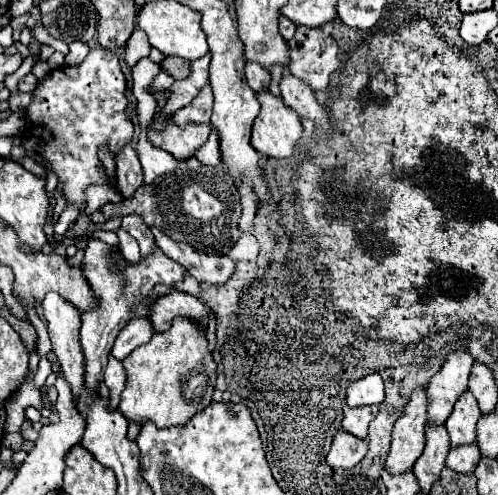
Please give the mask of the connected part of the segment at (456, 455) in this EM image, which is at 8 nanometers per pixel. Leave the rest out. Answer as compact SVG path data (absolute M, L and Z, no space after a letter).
M477 442L455 446L455 448L449 450L447 468L459 470L463 474L471 474L475 470L479 458L481 458L481 454L479 454L479 448L477 448Z

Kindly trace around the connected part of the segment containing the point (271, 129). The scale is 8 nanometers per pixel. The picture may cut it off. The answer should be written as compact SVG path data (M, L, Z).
M269 90L259 92L257 100L261 104L261 112L253 124L251 146L263 156L289 158L303 132L299 114L285 106L281 96L271 94Z

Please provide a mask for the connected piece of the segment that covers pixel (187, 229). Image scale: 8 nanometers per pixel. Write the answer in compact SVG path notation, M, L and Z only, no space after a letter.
M199 168L193 172L173 172L141 186L131 200L105 204L91 214L93 224L105 224L113 218L139 214L147 226L159 226L169 238L187 242L205 254L227 254L239 240L241 202L233 178L221 168Z

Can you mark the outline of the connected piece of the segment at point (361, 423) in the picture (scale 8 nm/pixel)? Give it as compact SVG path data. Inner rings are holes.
M345 406L341 426L345 432L349 432L357 438L365 438L369 422L375 418L377 412L379 412L379 406L359 406L359 408Z

